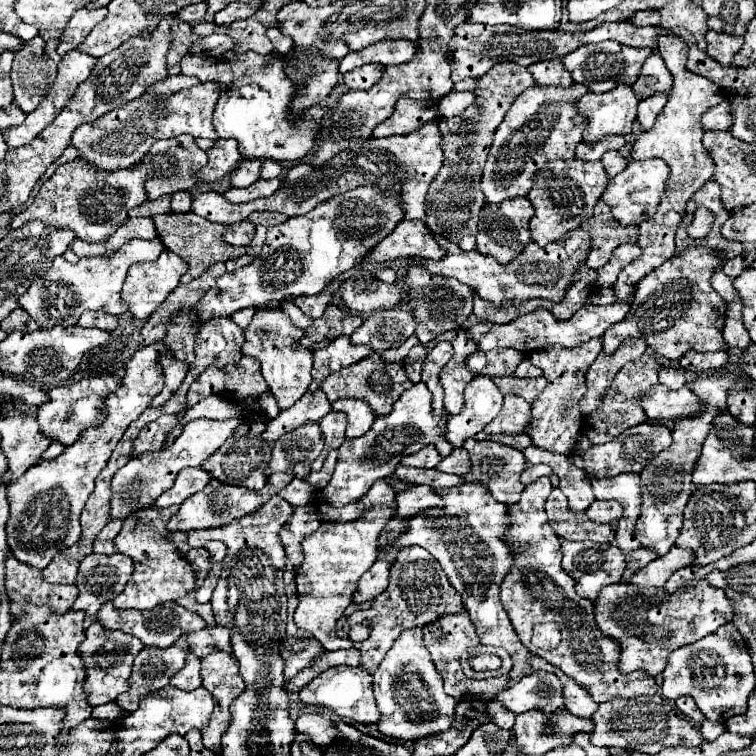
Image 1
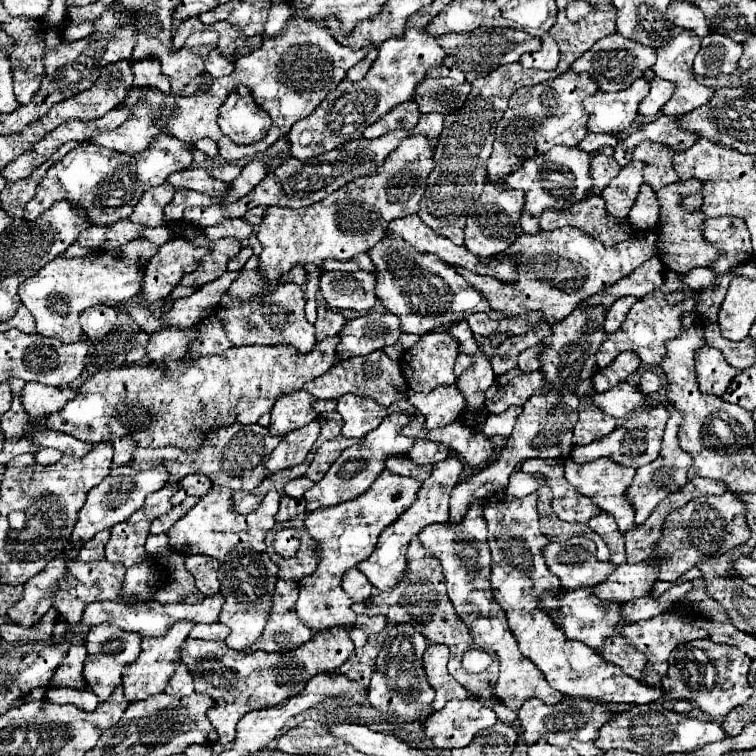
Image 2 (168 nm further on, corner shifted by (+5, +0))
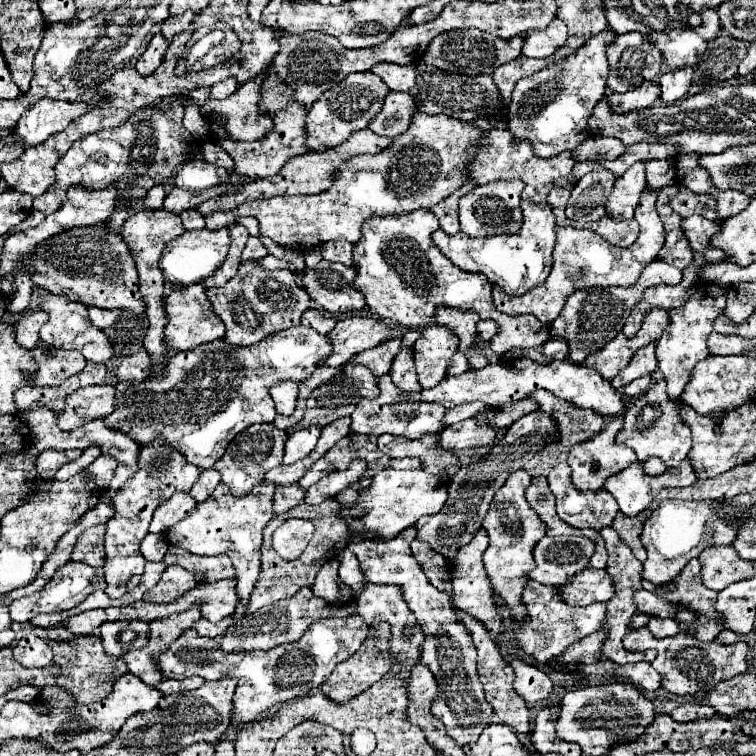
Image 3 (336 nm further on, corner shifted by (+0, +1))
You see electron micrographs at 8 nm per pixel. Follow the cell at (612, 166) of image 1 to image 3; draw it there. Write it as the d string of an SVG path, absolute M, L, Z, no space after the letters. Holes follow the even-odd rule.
M606 168L588 172L572 188L572 196L566 204L566 216L582 224L602 218L606 214L604 204L612 192L614 182L616 176L612 172L606 172Z

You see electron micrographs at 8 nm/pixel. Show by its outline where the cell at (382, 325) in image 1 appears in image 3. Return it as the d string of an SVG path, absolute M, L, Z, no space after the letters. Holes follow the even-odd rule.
M352 316L336 322L336 328L330 332L332 354L322 360L322 366L342 366L354 354L362 350L376 348L378 344L390 338L390 328L382 324L382 320L368 316Z

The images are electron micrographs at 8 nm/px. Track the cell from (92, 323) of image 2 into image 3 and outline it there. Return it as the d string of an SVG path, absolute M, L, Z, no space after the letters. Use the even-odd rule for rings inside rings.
M88 308L88 314L90 314L90 322L96 326L96 328L100 328L100 330L104 330L104 328L108 328L116 318L118 318L118 314L120 314L120 310L102 310L102 308Z

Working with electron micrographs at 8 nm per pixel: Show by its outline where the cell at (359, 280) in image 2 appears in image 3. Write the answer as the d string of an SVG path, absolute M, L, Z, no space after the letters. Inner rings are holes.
M322 260L302 276L302 288L316 300L320 310L352 312L366 308L362 292L354 288L354 268Z

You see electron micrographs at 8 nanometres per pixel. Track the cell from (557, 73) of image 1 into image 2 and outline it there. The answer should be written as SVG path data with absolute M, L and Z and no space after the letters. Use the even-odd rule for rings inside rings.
M547 33L545 37L541 37L541 49L535 51L535 53L523 53L519 63L523 67L545 69L545 71L557 69L557 63L559 63L559 45L557 45L557 41Z

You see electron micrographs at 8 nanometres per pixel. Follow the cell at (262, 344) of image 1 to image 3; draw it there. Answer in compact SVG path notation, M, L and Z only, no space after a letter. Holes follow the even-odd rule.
M244 262L230 282L222 288L208 288L206 296L226 324L224 340L234 346L250 346L278 330L300 326L302 314L310 308L310 296L296 284L290 270L262 270L256 262Z

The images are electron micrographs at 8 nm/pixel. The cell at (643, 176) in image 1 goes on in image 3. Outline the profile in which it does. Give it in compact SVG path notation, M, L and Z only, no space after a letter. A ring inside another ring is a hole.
M644 162L632 164L632 168L616 180L614 190L606 202L606 214L612 216L614 220L632 218L638 206L640 194L644 192L644 186L646 186Z

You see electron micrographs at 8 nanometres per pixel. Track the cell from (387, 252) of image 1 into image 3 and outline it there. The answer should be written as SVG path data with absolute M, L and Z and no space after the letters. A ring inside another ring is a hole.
M522 202L522 216L524 224L518 234L512 236L490 236L486 240L468 238L466 234L458 232L456 236L450 236L442 230L434 232L434 244L442 250L444 256L448 256L458 268L468 272L480 272L484 274L492 284L498 284L508 294L524 294L526 290L532 290L540 282L546 280L550 268L552 268L552 248L554 248L554 228L556 218L552 214L552 208L546 202Z

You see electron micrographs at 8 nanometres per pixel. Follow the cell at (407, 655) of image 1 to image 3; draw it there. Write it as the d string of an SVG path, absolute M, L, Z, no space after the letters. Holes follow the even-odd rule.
M366 584L364 592L358 596L356 600L357 613L362 616L364 622L370 625L374 620L384 620L390 622L390 658L392 664L404 664L406 670L414 668L414 664L420 662L422 656L422 626L418 624L418 620L414 620L414 612L410 612L402 590L396 586L378 586L378 584Z

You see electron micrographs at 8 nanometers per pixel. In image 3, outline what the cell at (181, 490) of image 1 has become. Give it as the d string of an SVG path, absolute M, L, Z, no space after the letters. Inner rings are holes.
M204 470L198 478L198 482L192 486L190 490L190 496L196 500L196 502L202 502L206 498L212 496L212 492L216 490L216 486L220 484L220 474L216 470Z

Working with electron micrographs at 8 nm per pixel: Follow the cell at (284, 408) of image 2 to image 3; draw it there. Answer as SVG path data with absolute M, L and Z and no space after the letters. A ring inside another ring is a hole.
M284 380L270 388L270 396L276 402L276 412L282 416L292 416L298 402L298 382Z

